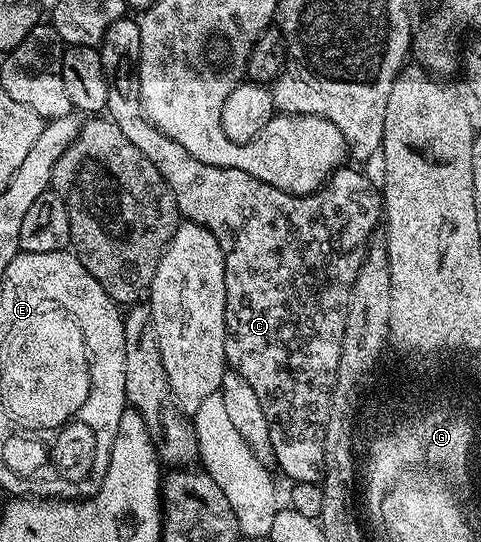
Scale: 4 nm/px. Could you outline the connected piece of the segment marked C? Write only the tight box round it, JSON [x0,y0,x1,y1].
[99,16,383,483]

